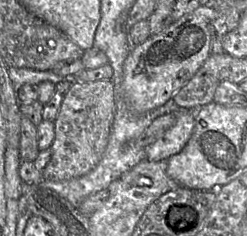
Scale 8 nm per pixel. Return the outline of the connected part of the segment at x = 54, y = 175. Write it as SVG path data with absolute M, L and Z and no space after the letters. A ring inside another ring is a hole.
M110 80L73 83L64 94L54 121L51 159L41 171L43 180L68 180L87 174L101 160L108 144L116 111L114 84Z

